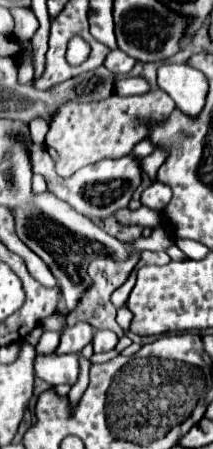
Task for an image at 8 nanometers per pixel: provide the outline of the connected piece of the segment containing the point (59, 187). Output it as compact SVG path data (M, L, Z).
M31 145L31 163L33 163L33 173L41 173L47 179L47 189L51 189L61 201L69 203L77 213L85 217L97 217L97 219L107 219L113 217L119 209L125 209L133 191L141 183L141 169L139 161L131 155L119 157L119 159L103 159L95 165L87 165L79 169L75 175L63 179L55 173L51 157L41 145Z

